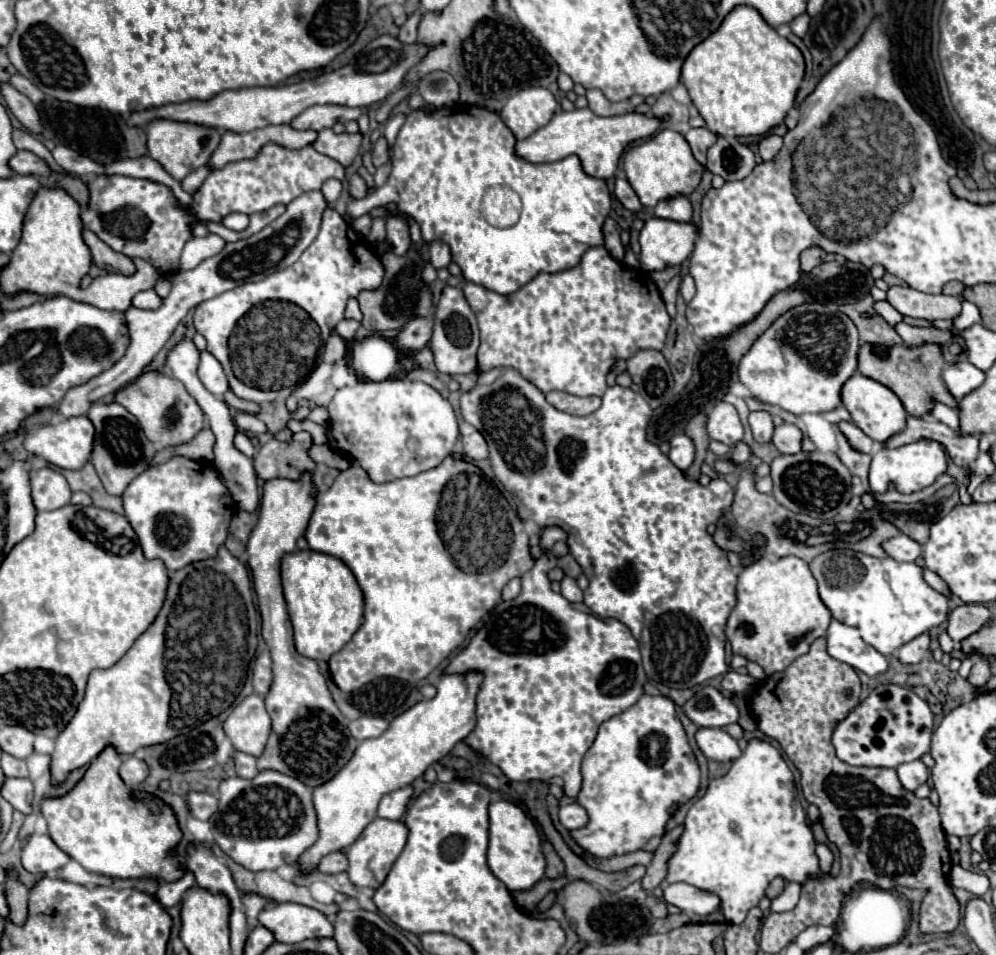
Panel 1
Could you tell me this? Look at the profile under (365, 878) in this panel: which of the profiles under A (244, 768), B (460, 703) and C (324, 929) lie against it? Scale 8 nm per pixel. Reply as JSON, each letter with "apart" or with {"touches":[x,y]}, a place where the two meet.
{"A":"apart","B":{"touches":[362,831]},"C":"apart"}

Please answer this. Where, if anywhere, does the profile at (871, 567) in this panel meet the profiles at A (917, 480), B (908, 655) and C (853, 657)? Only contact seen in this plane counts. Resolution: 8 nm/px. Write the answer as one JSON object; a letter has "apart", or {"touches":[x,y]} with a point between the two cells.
{"A":"apart","B":{"touches":[912,639]},"C":{"touches":[860,636]}}

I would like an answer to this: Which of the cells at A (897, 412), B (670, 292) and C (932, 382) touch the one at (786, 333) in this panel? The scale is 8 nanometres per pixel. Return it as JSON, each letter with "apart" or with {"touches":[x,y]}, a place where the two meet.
{"A":{"touches":[843,384]},"B":"apart","C":{"touches":[856,358]}}

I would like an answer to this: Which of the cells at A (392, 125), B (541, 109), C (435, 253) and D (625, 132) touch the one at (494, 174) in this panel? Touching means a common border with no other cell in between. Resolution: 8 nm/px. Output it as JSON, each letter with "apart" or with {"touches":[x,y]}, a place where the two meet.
{"A":{"touches":[398,131]},"B":{"touches":[507,126]},"C":{"touches":[446,244]},"D":{"touches":[558,160]}}

